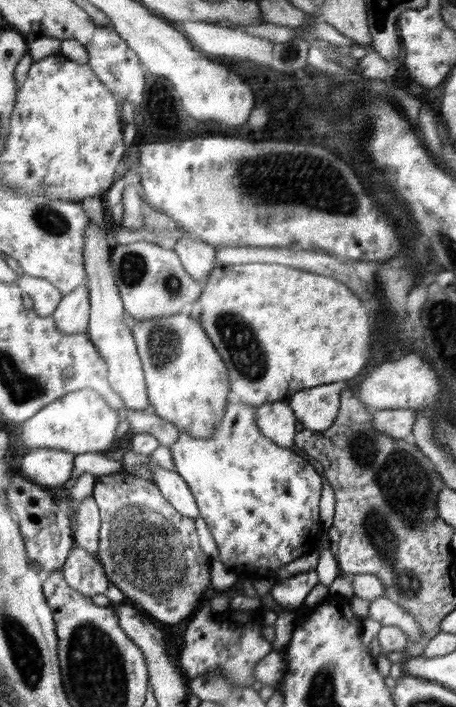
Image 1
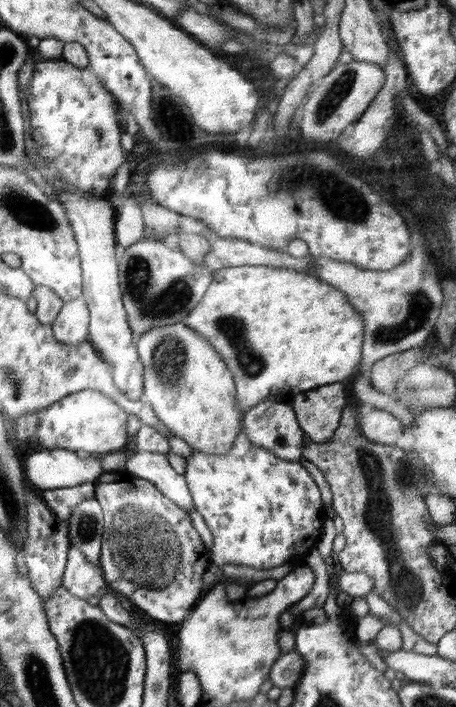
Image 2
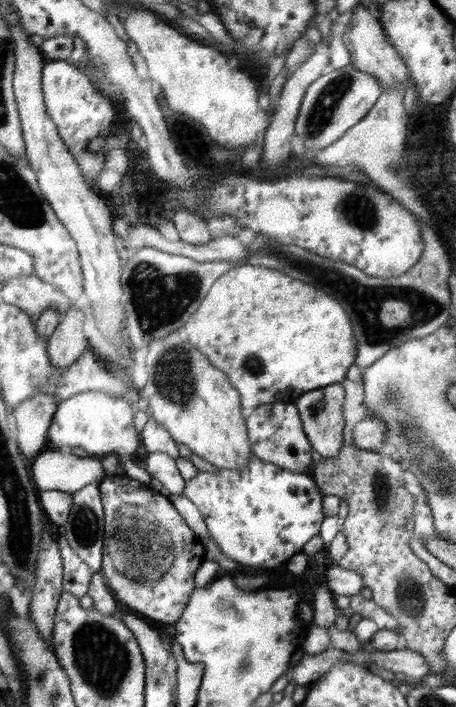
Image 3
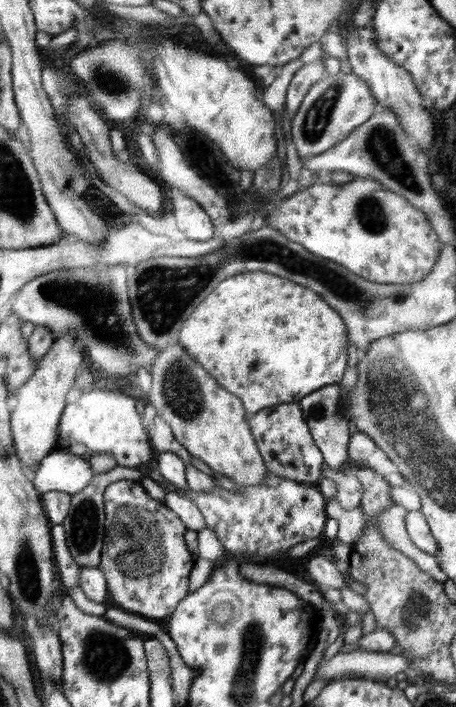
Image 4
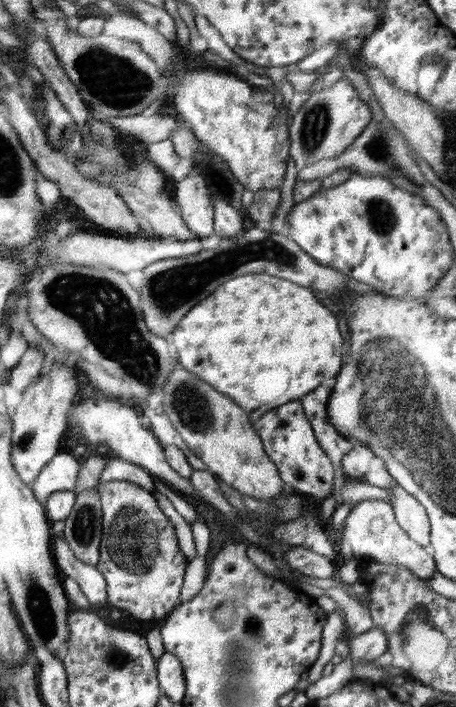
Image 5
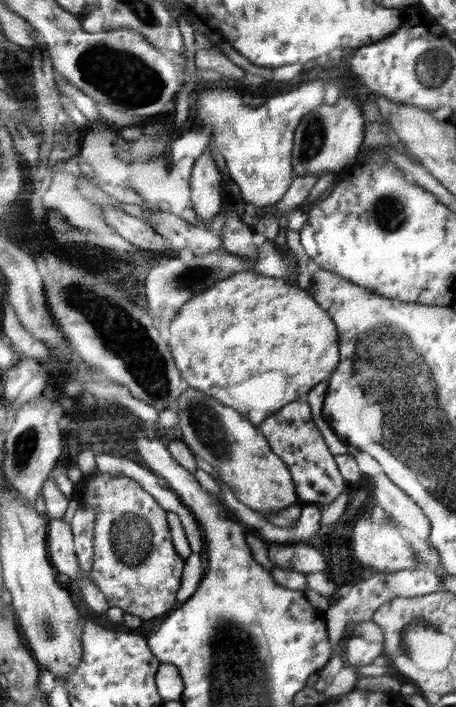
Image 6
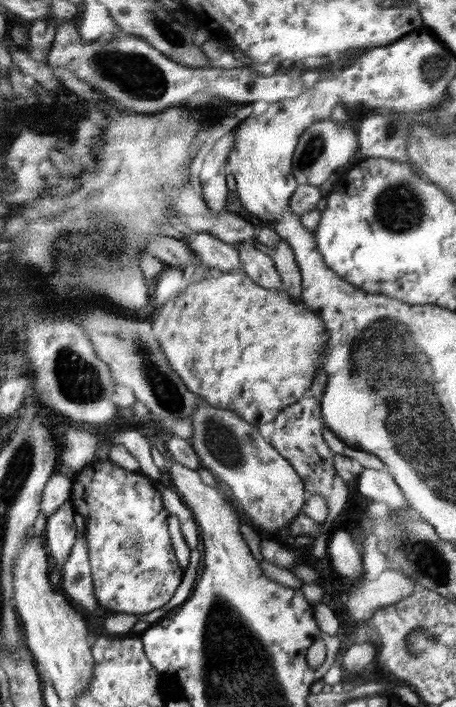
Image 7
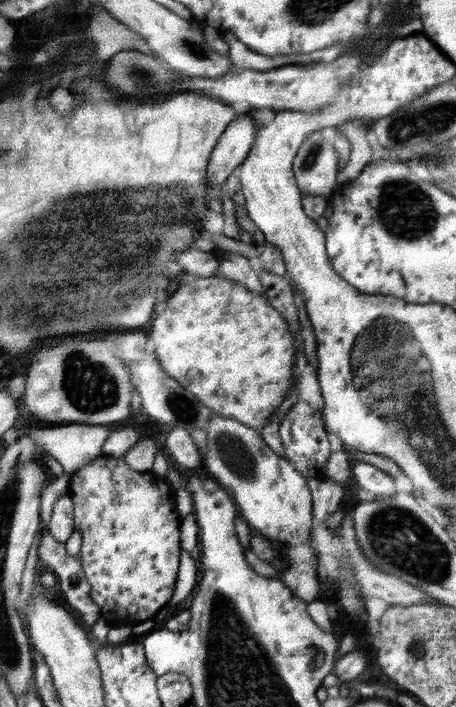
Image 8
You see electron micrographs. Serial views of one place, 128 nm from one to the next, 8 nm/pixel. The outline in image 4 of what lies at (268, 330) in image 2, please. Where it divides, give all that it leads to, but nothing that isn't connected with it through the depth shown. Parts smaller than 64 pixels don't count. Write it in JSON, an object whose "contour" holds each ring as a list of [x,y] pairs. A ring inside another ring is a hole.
{"contour":[[[262,270],[238,273],[218,284],[218,288],[214,288],[212,294],[184,322],[178,334],[178,343],[184,344],[182,347],[218,384],[238,396],[247,420],[268,405],[298,403],[322,386],[340,384],[348,360],[348,332],[340,314],[316,292]]]}

